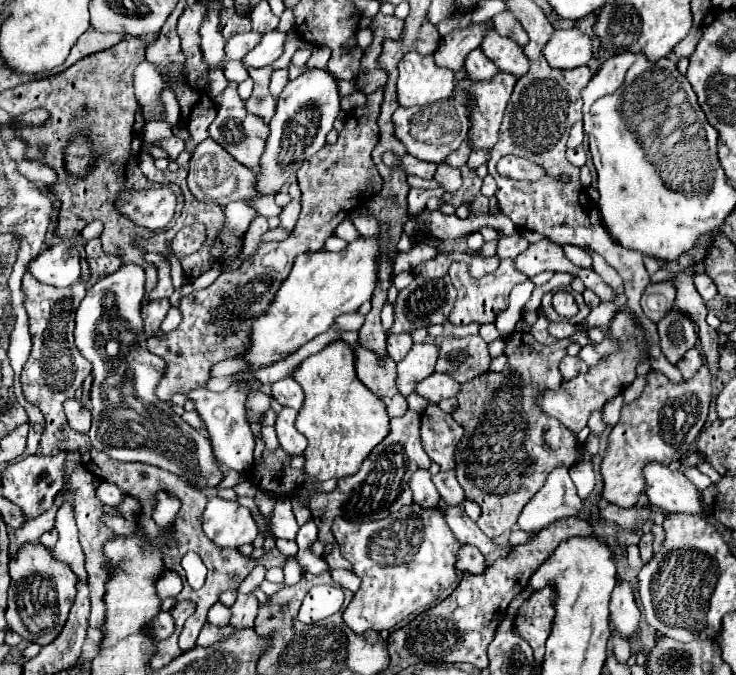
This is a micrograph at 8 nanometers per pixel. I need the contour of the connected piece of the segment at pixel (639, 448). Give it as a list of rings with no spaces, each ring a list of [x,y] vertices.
[[[706,365],[702,367],[702,371],[698,371],[694,379],[680,385],[664,379],[660,371],[648,373],[644,393],[622,409],[622,417],[608,437],[608,449],[600,465],[604,481],[602,497],[608,503],[618,507],[634,507],[640,493],[644,491],[642,467],[650,463],[650,459],[658,459],[660,463],[670,465],[672,461],[678,461],[688,453],[708,417],[708,407],[712,399],[710,383],[712,379]]]

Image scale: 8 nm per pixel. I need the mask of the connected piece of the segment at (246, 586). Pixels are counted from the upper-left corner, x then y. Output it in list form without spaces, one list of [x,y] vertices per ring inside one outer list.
[[[257,565],[253,571],[240,583],[238,593],[251,594],[264,581],[266,569]]]

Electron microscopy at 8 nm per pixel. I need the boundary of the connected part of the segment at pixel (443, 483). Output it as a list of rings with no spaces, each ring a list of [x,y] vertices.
[[[440,471],[438,475],[432,477],[442,501],[446,505],[460,505],[464,501],[464,491],[460,487],[460,483],[456,481],[456,471]]]

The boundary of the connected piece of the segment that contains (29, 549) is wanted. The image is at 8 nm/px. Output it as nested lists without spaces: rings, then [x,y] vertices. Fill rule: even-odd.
[[[22,545],[10,561],[10,591],[8,591],[8,609],[6,609],[6,621],[8,627],[14,629],[22,639],[30,643],[38,643],[40,647],[52,643],[70,613],[70,607],[76,597],[76,573],[56,561],[50,553],[50,549],[42,545]]]

